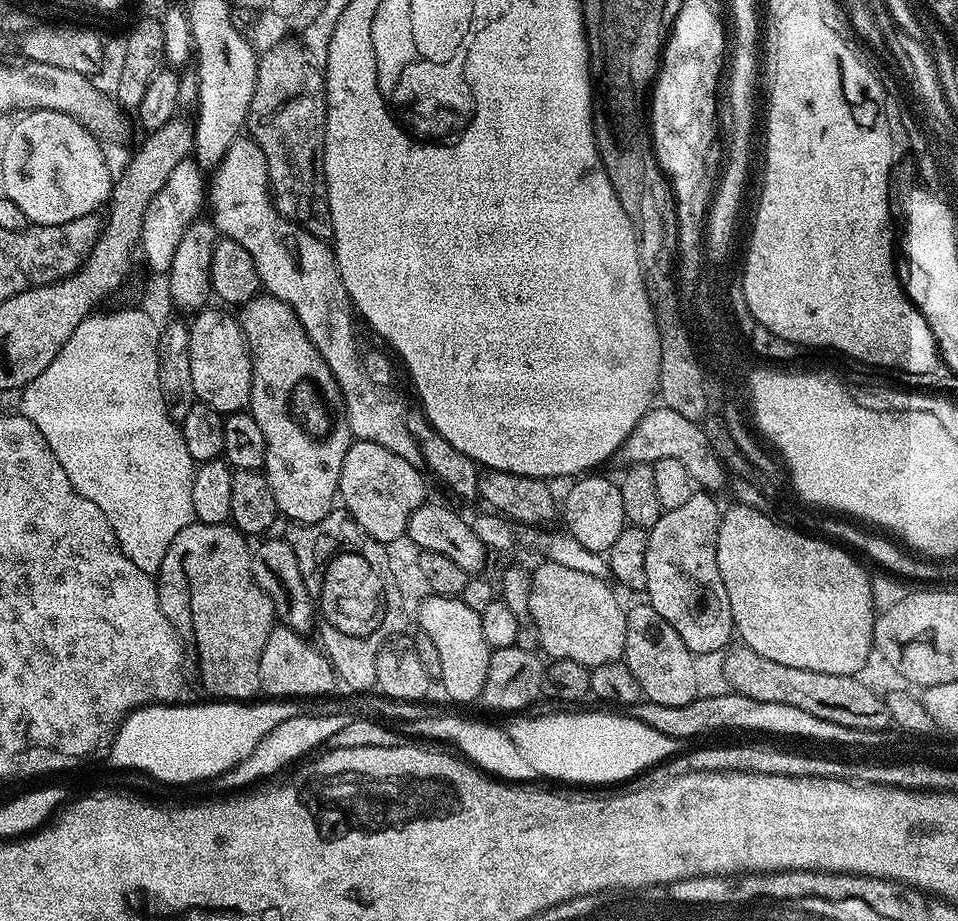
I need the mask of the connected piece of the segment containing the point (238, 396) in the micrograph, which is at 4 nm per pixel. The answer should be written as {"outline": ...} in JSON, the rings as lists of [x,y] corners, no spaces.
{"outline":[[[205,307],[191,317],[189,330],[189,358],[191,381],[197,401],[221,414],[243,412],[250,402],[252,385],[252,356],[240,328],[240,321],[223,307]]]}

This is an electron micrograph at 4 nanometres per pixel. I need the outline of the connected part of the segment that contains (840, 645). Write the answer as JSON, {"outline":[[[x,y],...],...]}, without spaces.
{"outline":[[[733,503],[731,507],[725,507],[720,518],[716,553],[718,554],[718,570],[722,574],[722,582],[726,582],[726,595],[730,598],[732,627],[735,635],[744,639],[741,640],[743,647],[762,654],[762,658],[782,662],[782,666],[798,666],[802,670],[818,670],[822,674],[842,674],[843,676],[860,674],[860,671],[868,664],[868,655],[873,655],[874,652],[872,635],[876,625],[878,607],[876,608],[875,602],[872,601],[872,580],[868,577],[867,570],[855,560],[857,557],[831,539],[821,538],[819,535],[797,530],[787,524],[771,521],[766,512],[759,512],[737,503]]]}

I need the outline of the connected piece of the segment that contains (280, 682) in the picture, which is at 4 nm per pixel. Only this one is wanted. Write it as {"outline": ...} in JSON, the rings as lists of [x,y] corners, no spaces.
{"outline":[[[277,626],[273,628],[270,638],[266,638],[266,650],[262,650],[262,662],[258,662],[258,678],[260,679],[260,692],[268,698],[311,698],[327,697],[332,687],[337,687],[336,672],[332,668],[328,657],[315,643],[308,641],[307,635],[298,633],[293,628]]]}

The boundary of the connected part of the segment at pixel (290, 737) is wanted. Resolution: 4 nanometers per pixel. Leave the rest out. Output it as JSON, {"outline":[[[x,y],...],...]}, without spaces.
{"outline":[[[307,714],[302,717],[292,718],[291,720],[285,720],[282,724],[278,724],[274,730],[264,735],[256,748],[252,750],[244,761],[214,778],[212,785],[216,789],[222,790],[221,792],[234,792],[245,789],[262,779],[273,777],[270,775],[274,773],[274,775],[277,775],[280,771],[287,769],[290,766],[288,764],[294,761],[294,763],[297,763],[306,755],[325,745],[331,735],[338,734],[338,731],[342,730],[345,726],[350,726],[352,720],[353,715],[351,714],[324,717],[317,714]]]}

